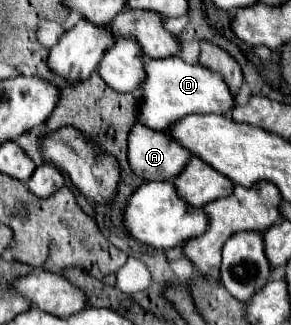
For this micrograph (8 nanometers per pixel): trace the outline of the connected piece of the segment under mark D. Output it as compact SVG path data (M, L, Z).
M179 57L165 59L145 59L145 81L141 85L141 99L137 111L137 123L151 127L155 131L167 129L171 123L189 113L219 113L227 115L233 109L233 97L219 73L205 67L189 65Z

